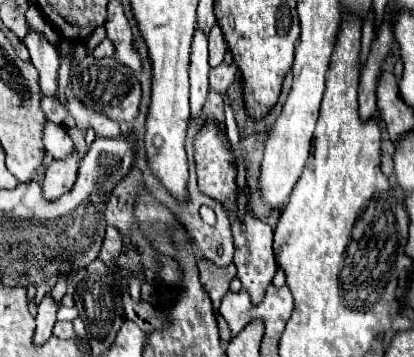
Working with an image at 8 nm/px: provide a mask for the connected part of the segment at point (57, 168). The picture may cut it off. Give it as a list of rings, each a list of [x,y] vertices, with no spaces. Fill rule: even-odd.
[[[72,149],[68,157],[52,161],[42,181],[42,191],[46,199],[58,199],[72,189],[78,175],[78,161],[80,159],[78,159],[76,149]]]

